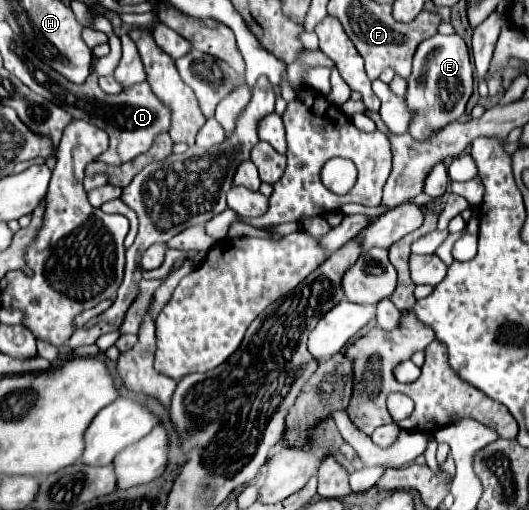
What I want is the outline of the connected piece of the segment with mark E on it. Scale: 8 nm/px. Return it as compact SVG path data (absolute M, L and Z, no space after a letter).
M434 34L432 38L424 40L414 54L412 74L408 78L406 108L412 114L408 134L414 140L428 140L438 130L442 130L444 126L448 126L450 122L458 120L464 114L470 94L472 94L472 64L466 42L458 34L452 36Z

